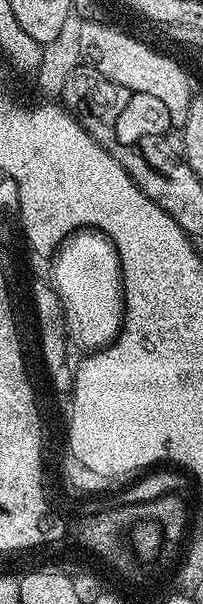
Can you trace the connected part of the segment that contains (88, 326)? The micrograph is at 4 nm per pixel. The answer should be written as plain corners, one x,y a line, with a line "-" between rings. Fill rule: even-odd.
71,228
69,232
69,238
63,242
63,246
59,248
57,254
54,256
53,262
55,262
55,268
52,269
50,278
53,280
53,286
58,293
63,306
63,318
65,320
65,334
67,336
67,342
72,348
75,347
79,352
77,353
79,359
84,359
90,355
97,353
105,353
110,346
116,345
115,338
118,337
119,331
123,328
123,318
125,317
125,300
126,290
123,284
123,270
121,269
121,257
118,253
113,253
111,245
105,241
105,237
101,233
95,233
95,231
79,231
79,229

